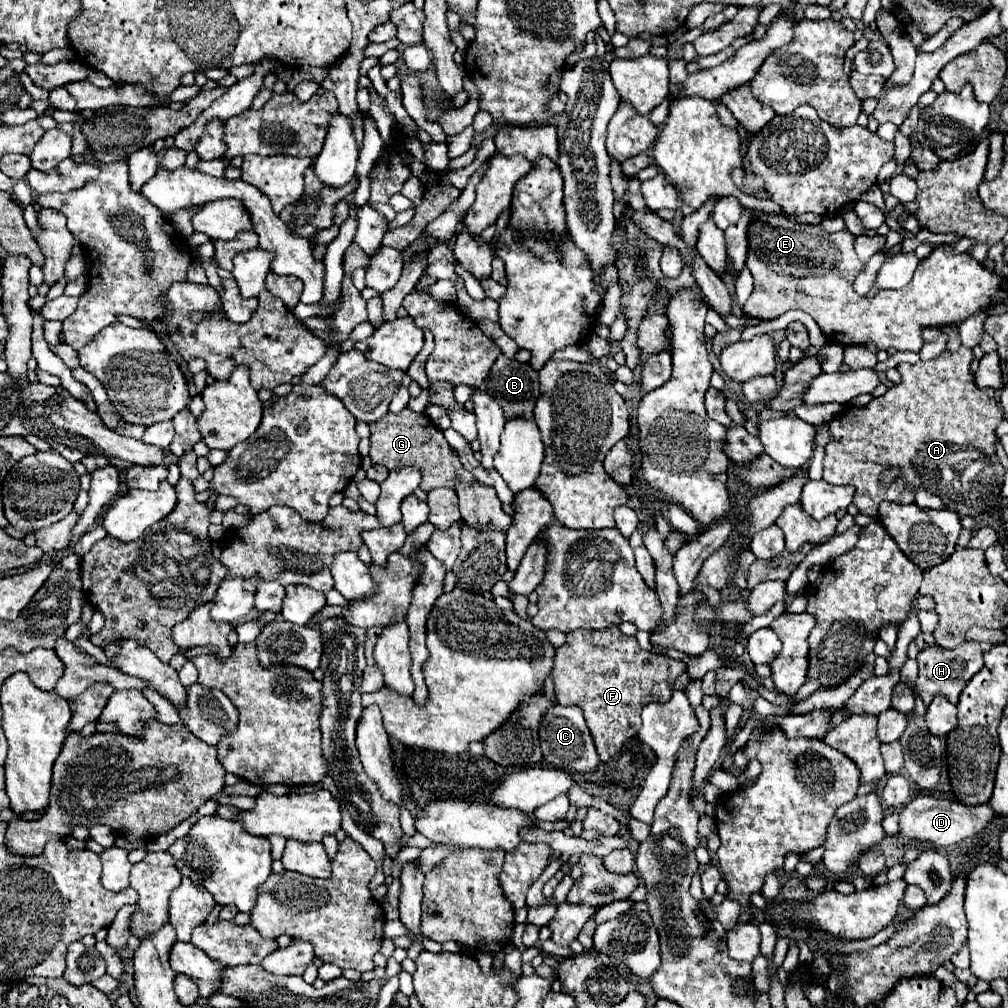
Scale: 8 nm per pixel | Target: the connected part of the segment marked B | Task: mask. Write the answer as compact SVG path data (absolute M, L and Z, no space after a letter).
M499 355L487 377L487 387L503 407L507 419L515 415L533 417L535 399L539 397L539 377L531 365Z

